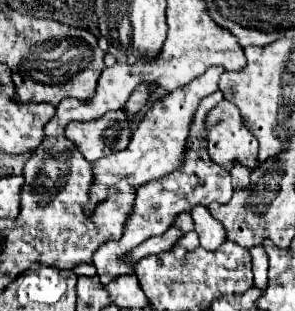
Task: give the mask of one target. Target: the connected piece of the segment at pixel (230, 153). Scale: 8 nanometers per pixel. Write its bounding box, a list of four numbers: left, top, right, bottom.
[206,99,258,169]

